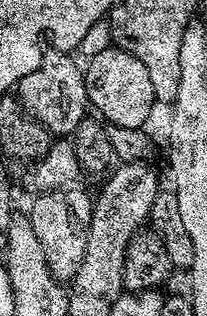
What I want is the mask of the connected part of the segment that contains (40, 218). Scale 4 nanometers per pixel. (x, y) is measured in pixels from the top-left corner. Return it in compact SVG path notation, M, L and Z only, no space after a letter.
M72 185L44 190L36 197L35 204L29 210L29 218L37 233L37 241L41 241L41 249L45 253L51 276L60 281L74 279L85 257L93 199L90 194L87 196L77 188L78 186Z

